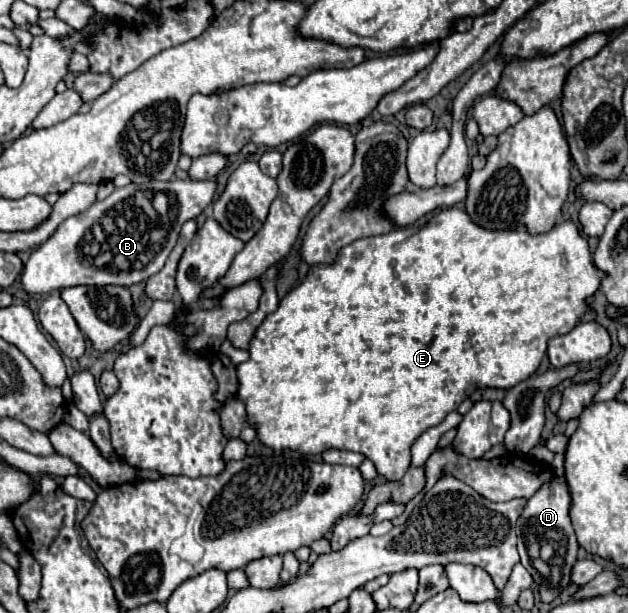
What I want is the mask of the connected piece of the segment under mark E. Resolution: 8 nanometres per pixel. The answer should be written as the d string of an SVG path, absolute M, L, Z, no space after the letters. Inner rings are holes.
M450 207L442 209L434 215L424 227L412 229L396 229L378 237L358 239L346 245L334 263L330 265L314 265L310 267L306 279L290 291L278 305L278 309L268 315L268 319L258 327L256 337L250 345L250 359L238 365L238 397L246 403L248 421L256 425L258 439L272 447L272 449L294 449L304 455L324 453L326 449L346 449L358 451L366 455L378 469L382 477L388 481L398 481L404 477L406 469L410 467L410 447L412 443L430 427L444 421L444 417L458 409L458 405L468 399L476 389L494 387L494 389L510 389L518 381L528 379L542 363L546 355L548 339L556 335L566 335L574 329L580 319L590 311L588 299L600 289L602 273L594 269L590 247L586 237L580 233L574 221L562 221L554 225L548 233L530 235L524 225L518 229L494 231L482 229L470 221L470 215L464 209ZM360 251L362 257L354 259L352 255Z

